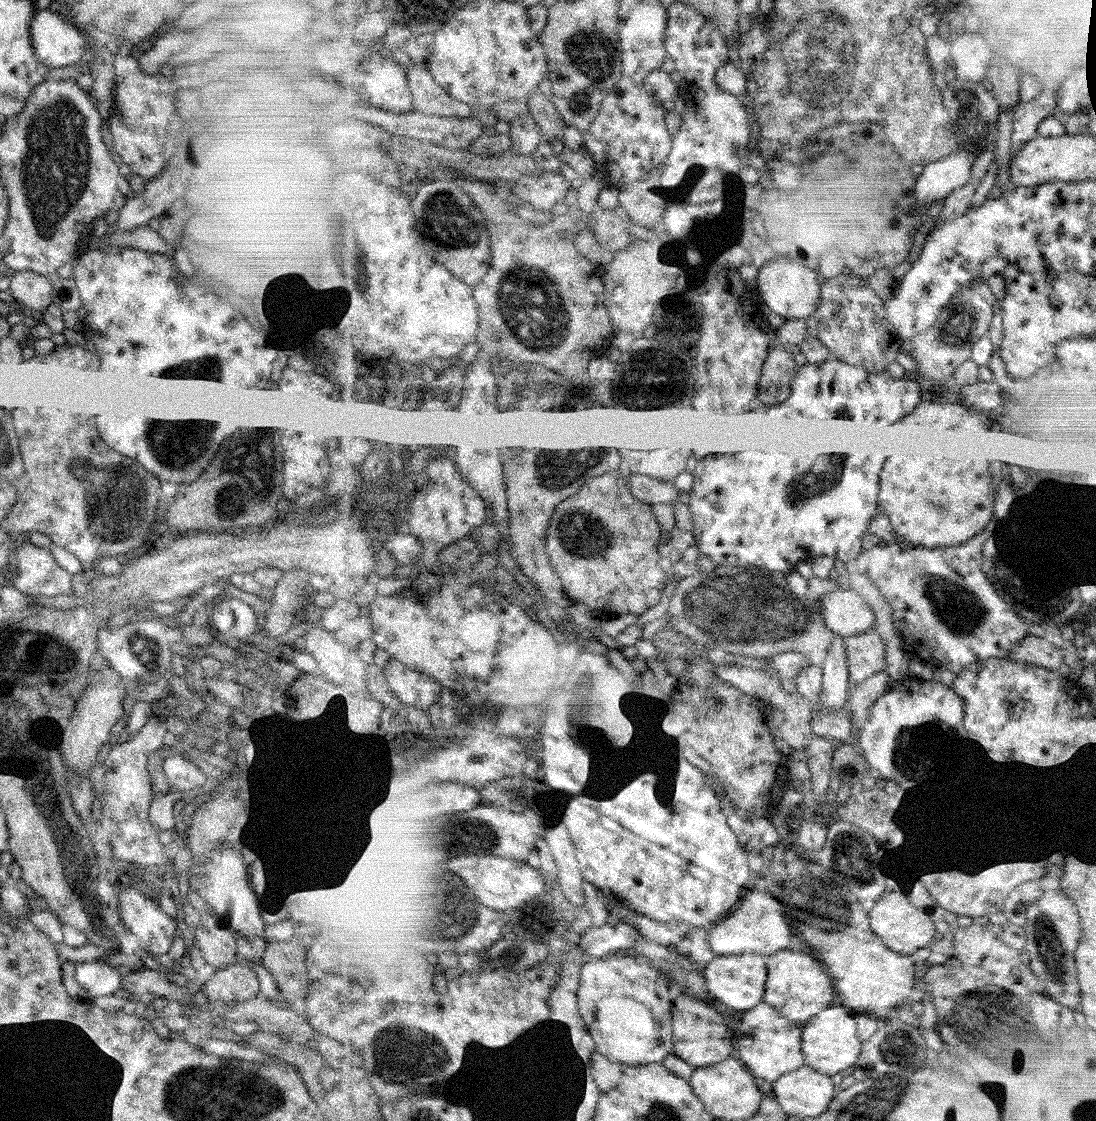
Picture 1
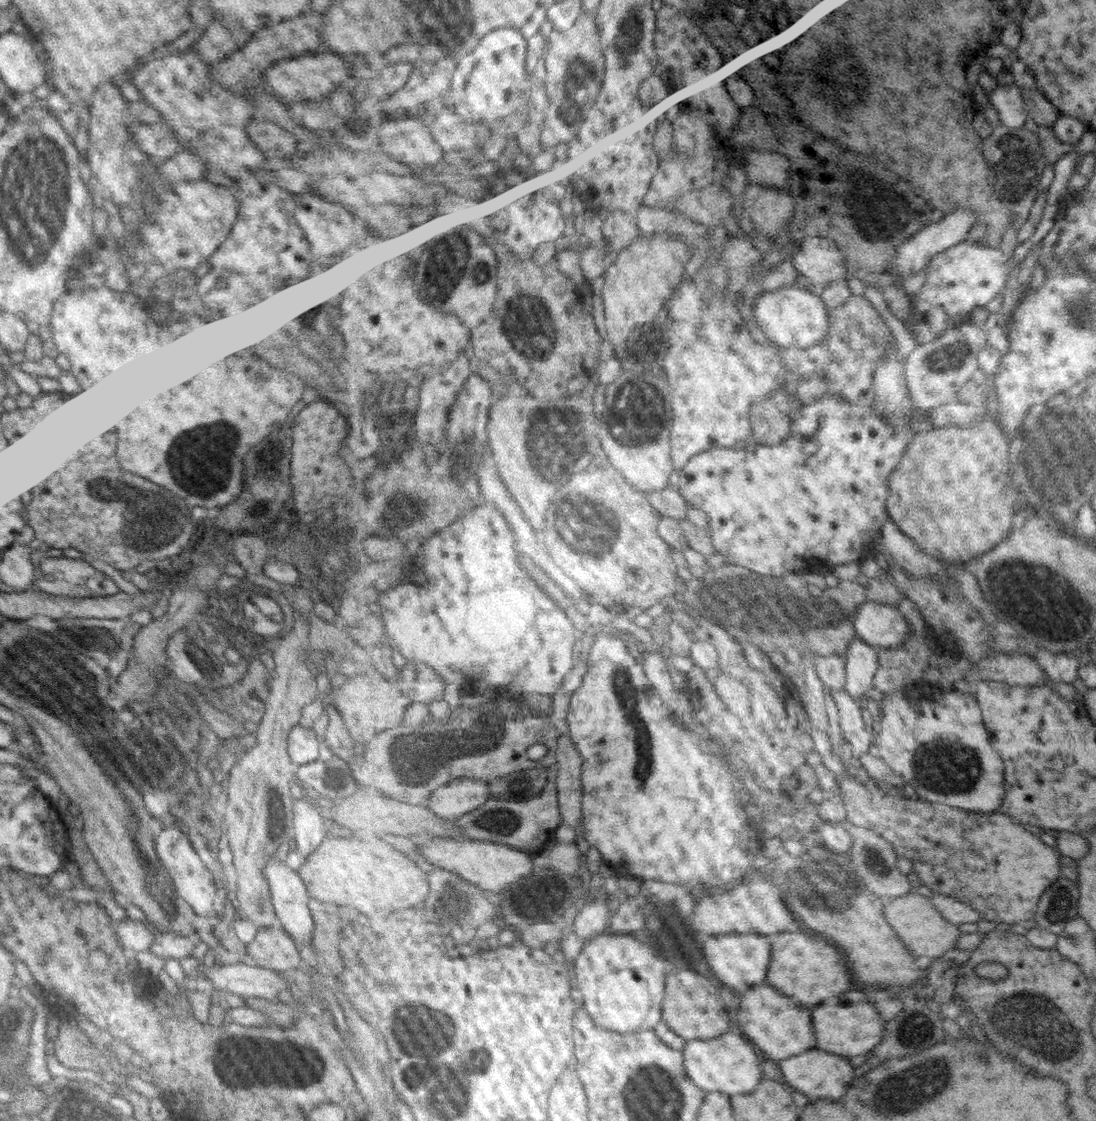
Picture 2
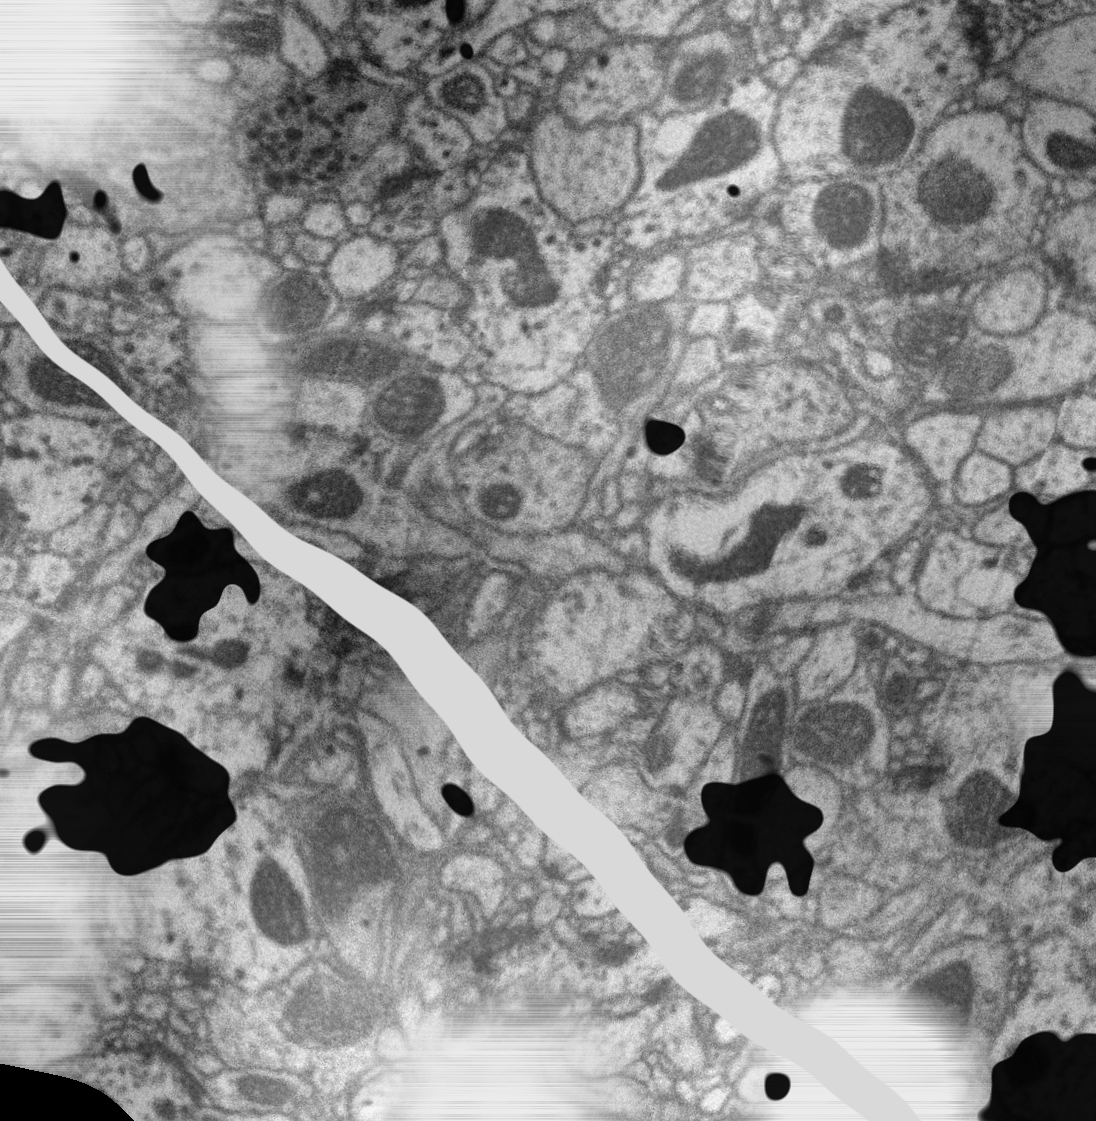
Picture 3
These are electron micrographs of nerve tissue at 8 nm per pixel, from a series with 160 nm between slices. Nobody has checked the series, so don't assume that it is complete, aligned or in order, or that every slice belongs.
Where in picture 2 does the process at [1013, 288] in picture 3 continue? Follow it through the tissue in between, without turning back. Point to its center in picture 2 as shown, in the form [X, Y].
[913, 916]

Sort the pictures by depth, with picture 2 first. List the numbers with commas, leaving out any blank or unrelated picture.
2, 1, 3

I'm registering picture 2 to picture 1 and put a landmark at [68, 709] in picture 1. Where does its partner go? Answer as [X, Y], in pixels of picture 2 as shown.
[114, 682]

